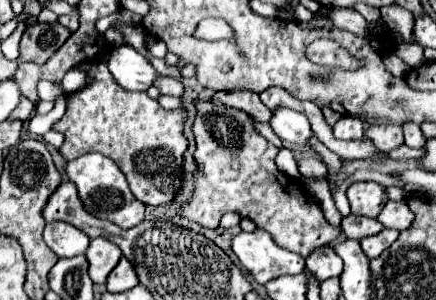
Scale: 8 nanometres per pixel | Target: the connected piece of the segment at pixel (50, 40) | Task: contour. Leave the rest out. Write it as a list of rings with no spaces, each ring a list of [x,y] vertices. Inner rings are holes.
[[[59,22],[53,24],[33,24],[23,32],[19,42],[21,54],[27,54],[29,62],[43,64],[51,54],[55,54],[61,44],[69,38],[69,30]]]

